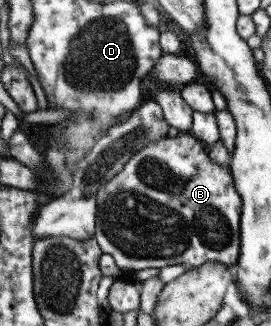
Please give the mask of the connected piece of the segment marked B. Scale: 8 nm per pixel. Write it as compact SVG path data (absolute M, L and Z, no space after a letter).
M179 133L176 137L169 139L167 136L160 137L155 143L148 143L142 151L133 153L128 157L126 163L114 178L102 185L96 191L96 215L95 229L93 239L96 241L98 248L101 250L102 257L107 256L113 260L113 263L120 269L128 273L156 267L156 269L168 266L178 265L178 263L188 264L191 267L199 267L204 262L220 262L221 264L231 266L237 262L239 253L239 219L241 199L235 191L235 186L227 165L216 164L209 159L207 147L189 133Z

